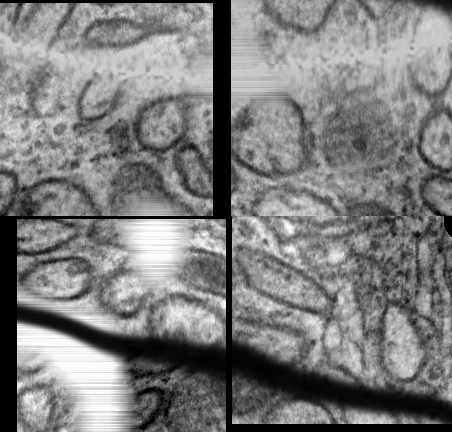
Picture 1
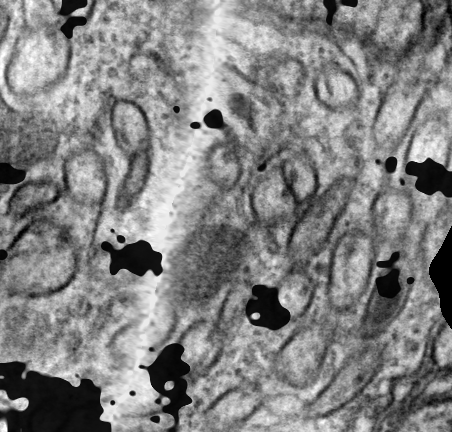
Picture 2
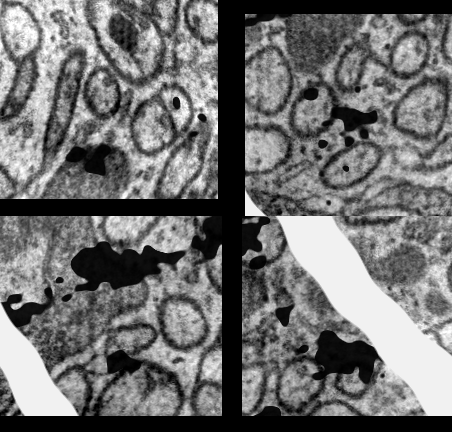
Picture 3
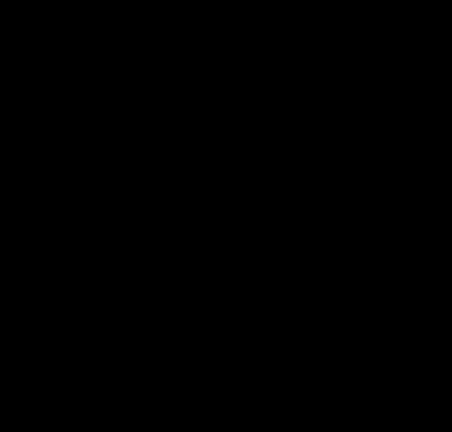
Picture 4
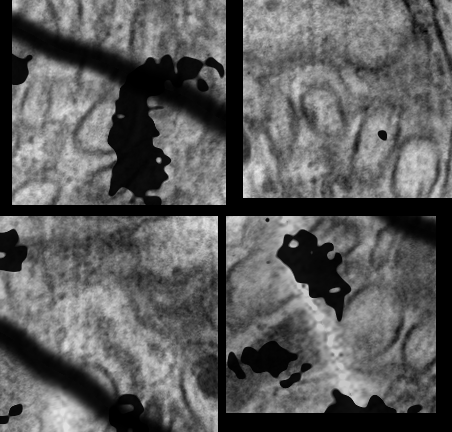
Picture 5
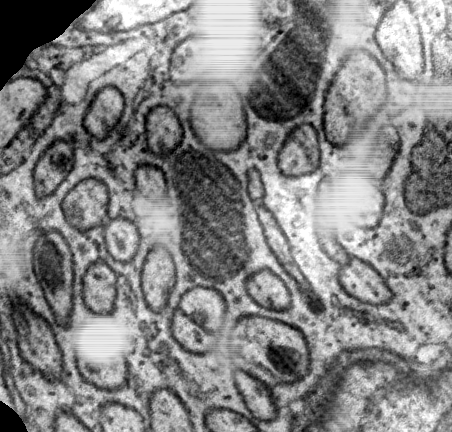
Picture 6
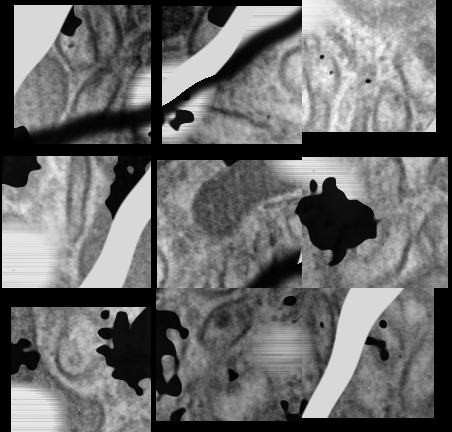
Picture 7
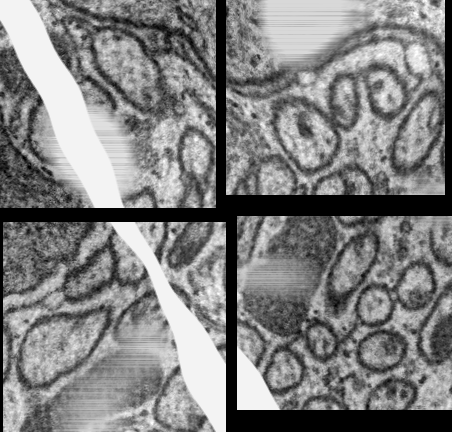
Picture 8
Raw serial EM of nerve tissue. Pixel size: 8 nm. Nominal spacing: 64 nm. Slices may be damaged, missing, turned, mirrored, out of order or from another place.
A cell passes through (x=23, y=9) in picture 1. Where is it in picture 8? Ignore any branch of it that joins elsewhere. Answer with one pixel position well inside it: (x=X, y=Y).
(x=305, y=133)

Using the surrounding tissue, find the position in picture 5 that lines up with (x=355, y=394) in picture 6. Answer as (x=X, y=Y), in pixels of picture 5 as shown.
(x=182, y=302)

